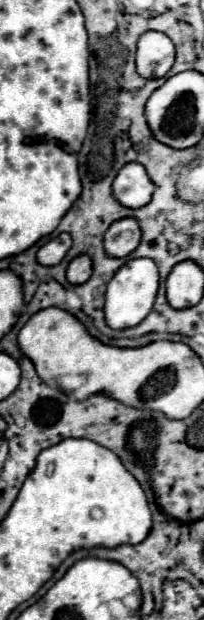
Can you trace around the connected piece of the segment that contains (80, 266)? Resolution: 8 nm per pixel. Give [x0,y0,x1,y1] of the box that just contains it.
[67,256,91,284]

